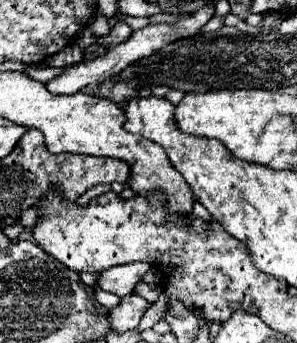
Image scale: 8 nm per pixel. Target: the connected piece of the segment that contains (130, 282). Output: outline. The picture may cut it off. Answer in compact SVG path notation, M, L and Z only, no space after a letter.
M131 262L131 264L123 264L119 268L109 268L107 272L103 272L99 276L99 286L105 292L113 292L119 298L127 296L133 292L135 284L143 278L143 274L151 270L149 262Z

